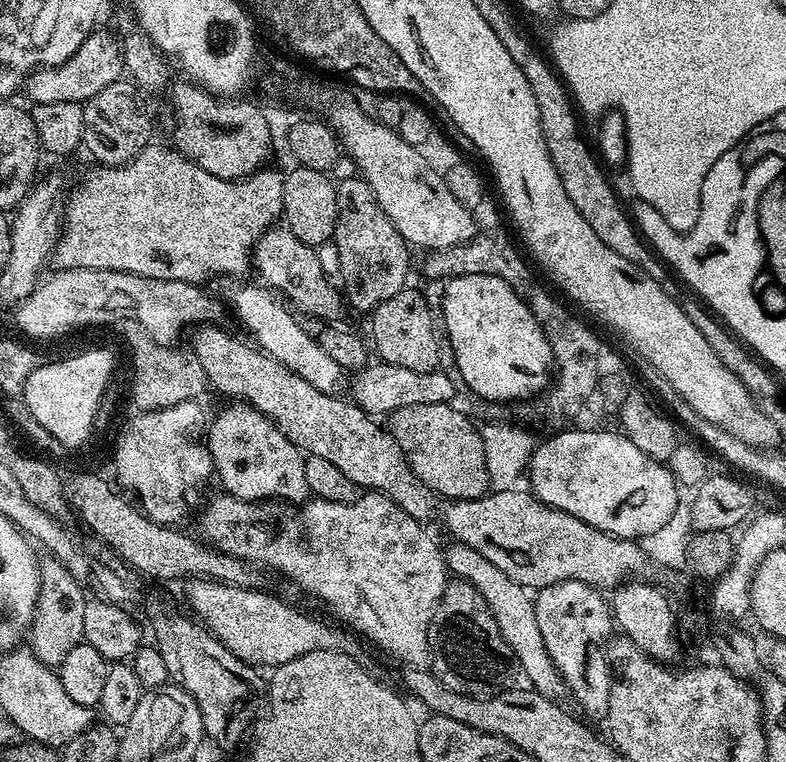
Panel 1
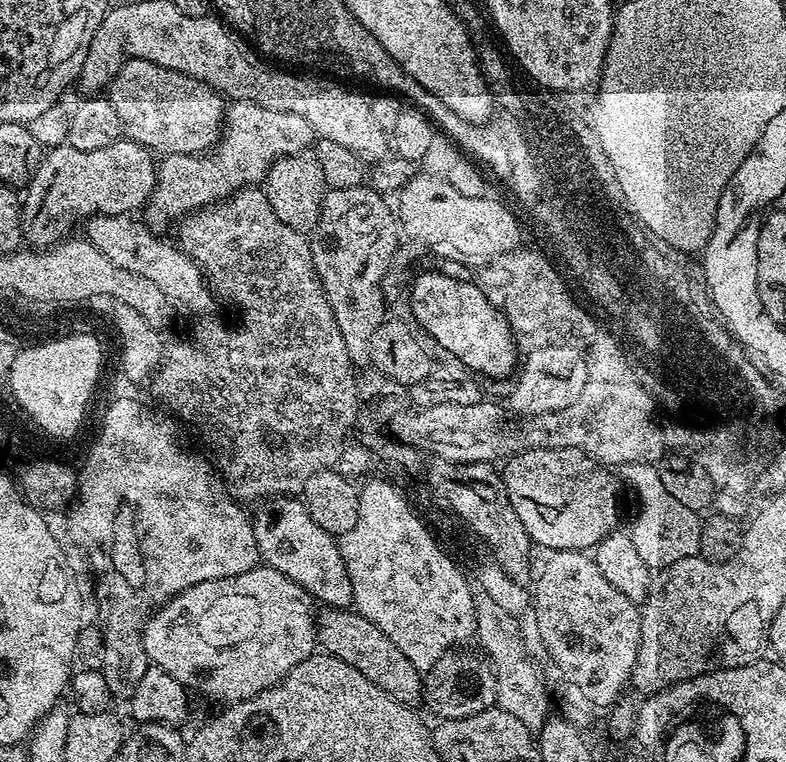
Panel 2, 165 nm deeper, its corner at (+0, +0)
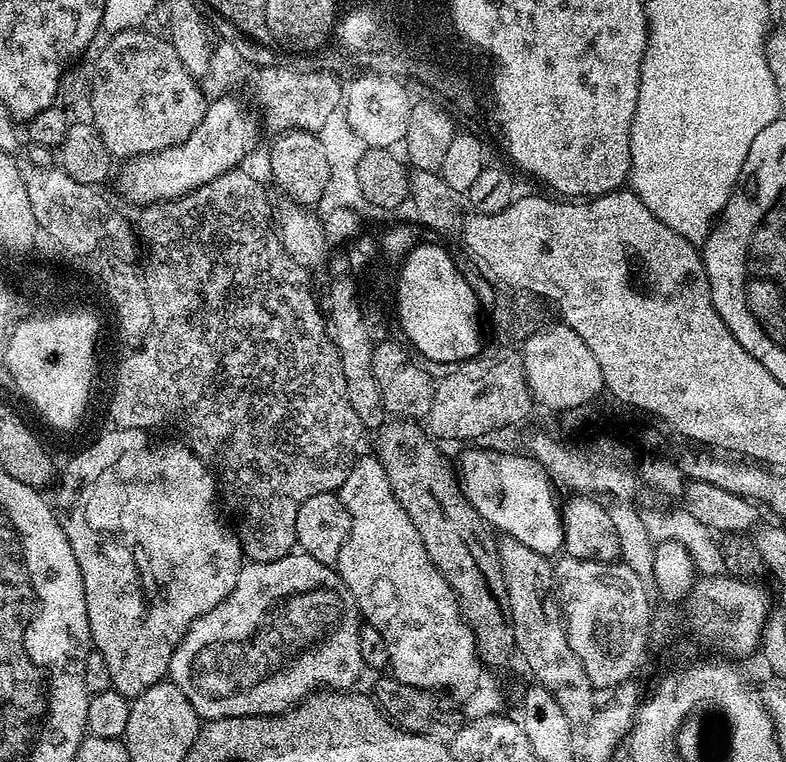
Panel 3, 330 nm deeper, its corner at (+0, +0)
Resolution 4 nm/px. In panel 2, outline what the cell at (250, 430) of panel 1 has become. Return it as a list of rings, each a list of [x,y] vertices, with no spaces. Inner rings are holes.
[[[277,496],[254,512],[252,529],[260,547],[259,559],[267,567],[286,574],[308,591],[313,601],[329,608],[348,610],[353,607],[354,590],[346,570],[346,562],[340,553],[337,537],[331,536],[314,518],[310,518],[303,499]]]

